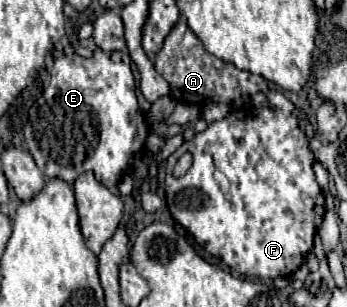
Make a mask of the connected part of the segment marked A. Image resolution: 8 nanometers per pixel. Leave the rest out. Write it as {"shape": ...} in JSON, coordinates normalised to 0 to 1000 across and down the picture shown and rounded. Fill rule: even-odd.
{"shape":[[[530,55],[513,62],[507,88],[473,127],[467,160],[450,173],[444,218],[484,264],[490,309],[513,336],[536,336],[536,342],[663,336],[692,316],[726,316],[746,300],[767,306],[775,296],[772,267],[755,248],[697,231],[697,225],[674,218],[669,205],[611,186],[594,166],[594,153],[582,147],[582,134],[548,101]]]}

